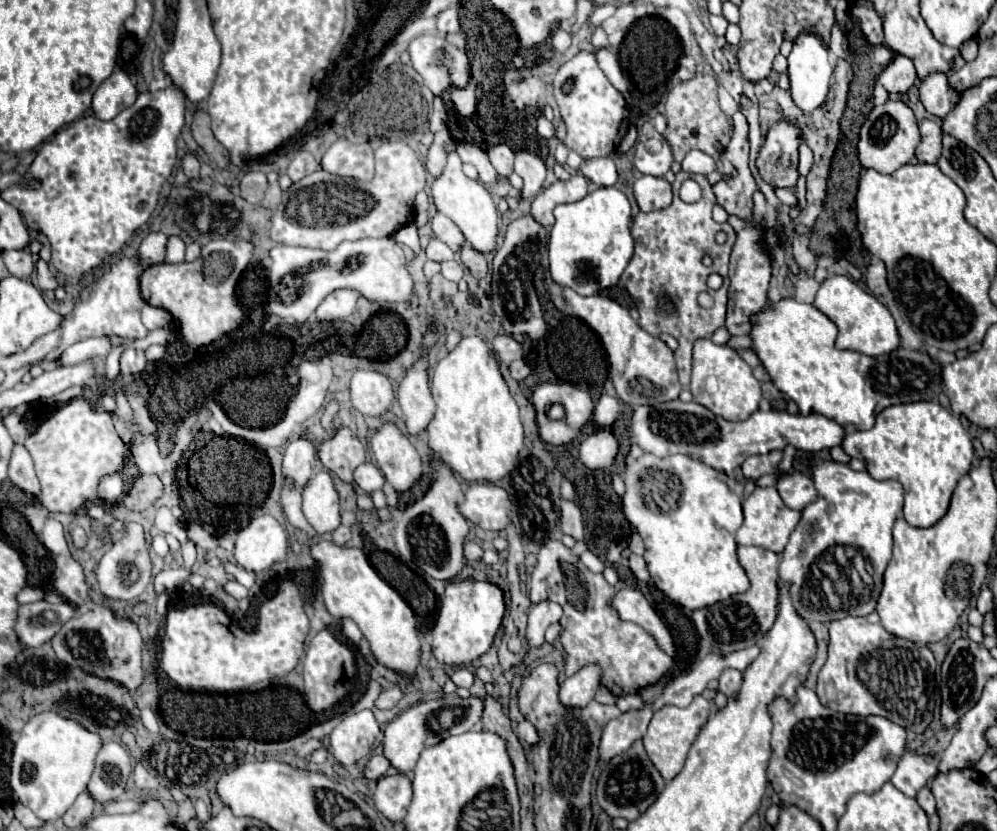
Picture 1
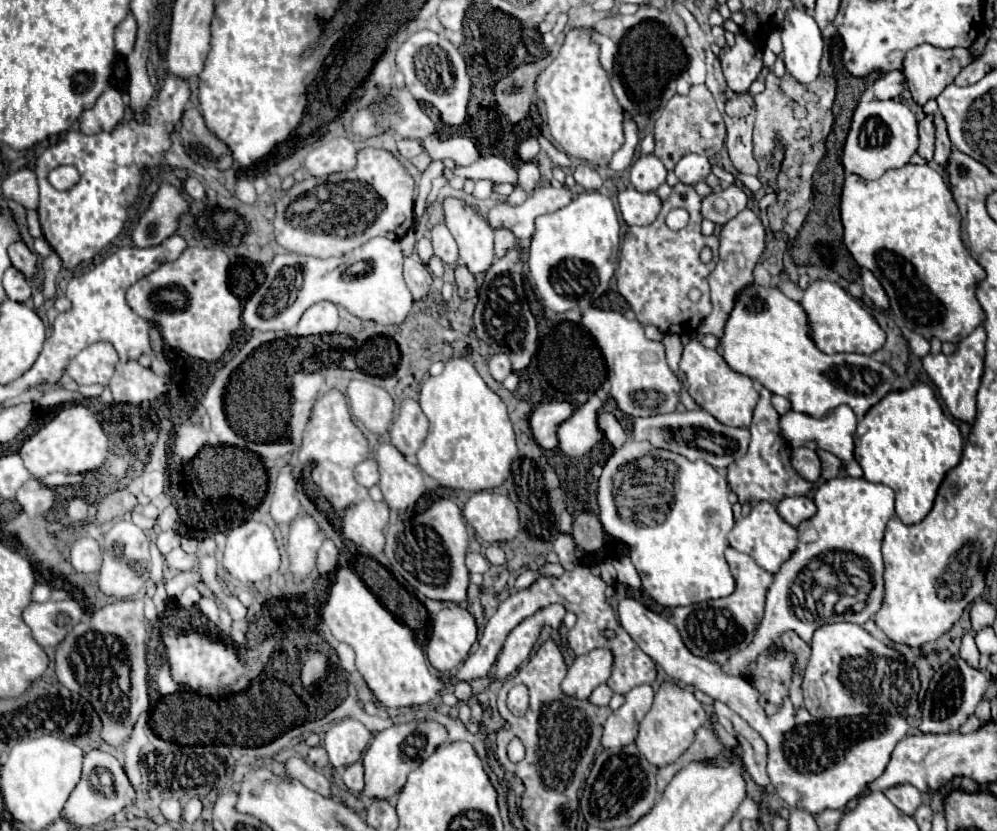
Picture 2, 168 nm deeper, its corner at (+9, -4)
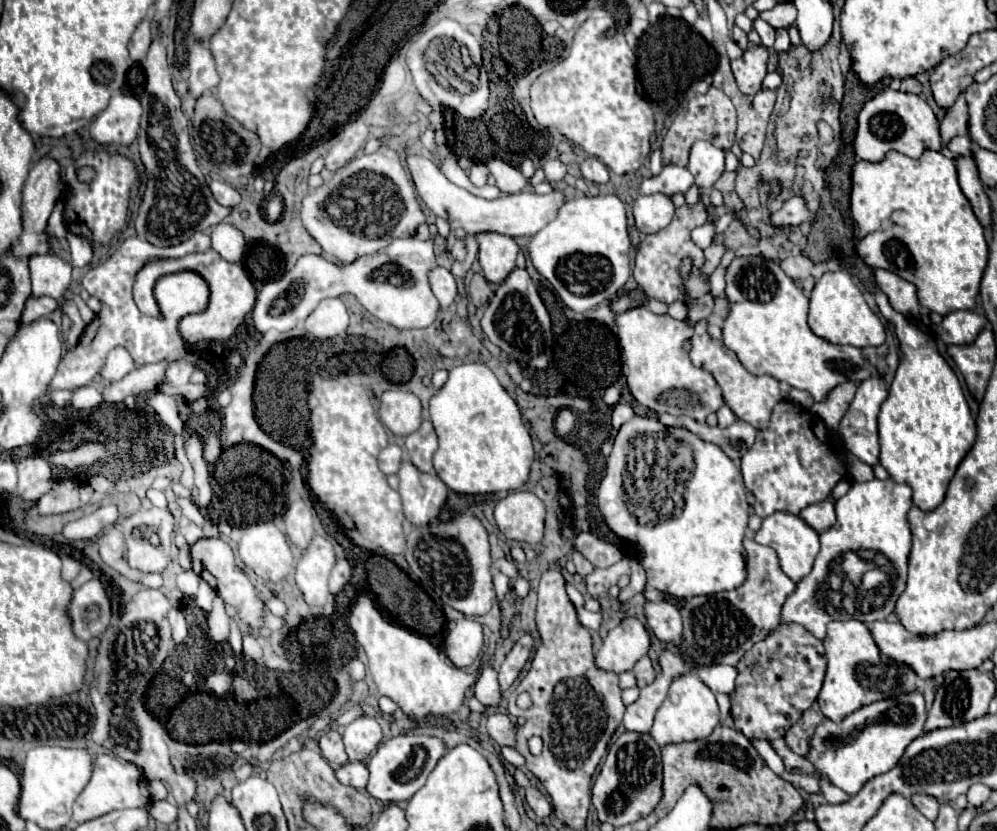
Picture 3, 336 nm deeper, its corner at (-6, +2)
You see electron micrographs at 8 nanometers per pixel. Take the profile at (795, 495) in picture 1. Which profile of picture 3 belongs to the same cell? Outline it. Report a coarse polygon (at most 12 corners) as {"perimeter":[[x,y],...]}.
{"perimeter":[[822,500],[800,512],[818,534],[836,522],[834,504]]}

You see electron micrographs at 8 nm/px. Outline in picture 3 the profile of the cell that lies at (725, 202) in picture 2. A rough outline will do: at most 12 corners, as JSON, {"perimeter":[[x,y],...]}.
{"perimeter":[[714,222],[692,230],[696,246],[706,250],[714,236]]}

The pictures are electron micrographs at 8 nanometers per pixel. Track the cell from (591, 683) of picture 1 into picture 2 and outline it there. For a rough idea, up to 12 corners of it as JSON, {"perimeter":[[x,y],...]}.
{"perimeter":[[605,648],[575,658],[561,688],[585,700],[609,680],[613,654]]}

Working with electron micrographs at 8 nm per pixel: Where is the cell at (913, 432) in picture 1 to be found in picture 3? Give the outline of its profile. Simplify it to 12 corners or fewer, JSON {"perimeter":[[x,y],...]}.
{"perimeter":[[874,298],[904,354],[878,414],[880,464],[942,504],[974,446],[954,370]]}

